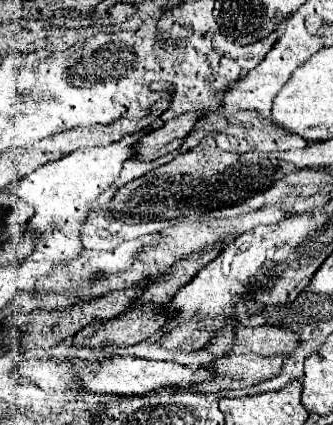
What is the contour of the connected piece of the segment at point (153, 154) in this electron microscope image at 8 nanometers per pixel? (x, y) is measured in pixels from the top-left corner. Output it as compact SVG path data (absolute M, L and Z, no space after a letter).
M203 112L181 114L179 118L165 122L165 126L143 134L141 144L137 144L135 156L141 156L141 160L157 160L157 158L177 150L201 114Z

